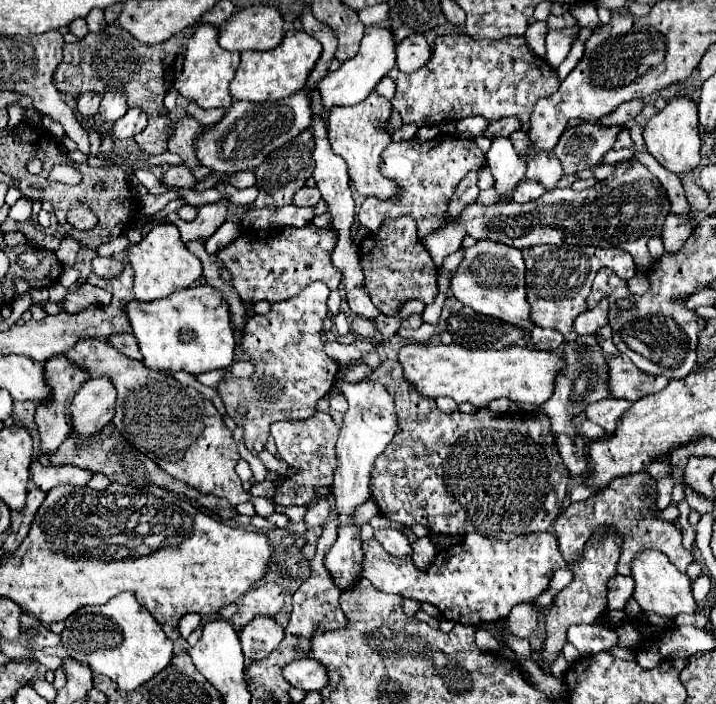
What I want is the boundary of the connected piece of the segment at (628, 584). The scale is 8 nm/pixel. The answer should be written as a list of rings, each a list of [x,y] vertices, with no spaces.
[[[614,575],[608,583],[608,609],[624,609],[632,595],[634,595],[634,579]]]

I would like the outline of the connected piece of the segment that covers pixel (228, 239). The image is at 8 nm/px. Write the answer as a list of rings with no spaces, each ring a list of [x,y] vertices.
[[[226,221],[222,223],[216,233],[206,241],[206,249],[208,253],[216,253],[220,247],[226,247],[228,243],[232,243],[236,237],[240,237],[240,223],[234,221]]]

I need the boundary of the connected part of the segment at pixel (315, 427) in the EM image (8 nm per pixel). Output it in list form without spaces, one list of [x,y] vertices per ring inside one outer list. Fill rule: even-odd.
[[[316,413],[310,419],[304,421],[284,421],[274,423],[270,427],[270,433],[276,441],[278,455],[288,463],[288,467],[300,469],[294,477],[288,477],[274,495],[274,503],[290,507],[290,505],[310,505],[316,499],[316,487],[330,487],[332,475],[336,469],[336,439],[338,439],[338,427],[332,421],[328,413]]]

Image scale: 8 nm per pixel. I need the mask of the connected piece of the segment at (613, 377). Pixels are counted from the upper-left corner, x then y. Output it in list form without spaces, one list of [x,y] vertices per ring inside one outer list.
[[[608,355],[610,367],[610,391],[618,399],[636,401],[644,395],[658,393],[668,385],[668,379],[642,373],[626,355]]]

